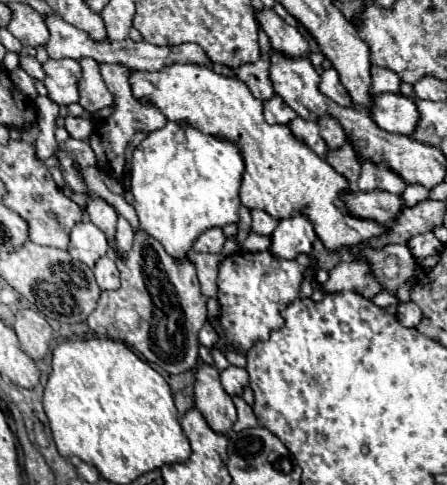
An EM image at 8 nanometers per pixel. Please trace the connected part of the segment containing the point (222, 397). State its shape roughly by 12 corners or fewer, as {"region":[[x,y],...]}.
{"region":[[214,365],[196,373],[194,401],[208,425],[228,433],[232,397]]}

